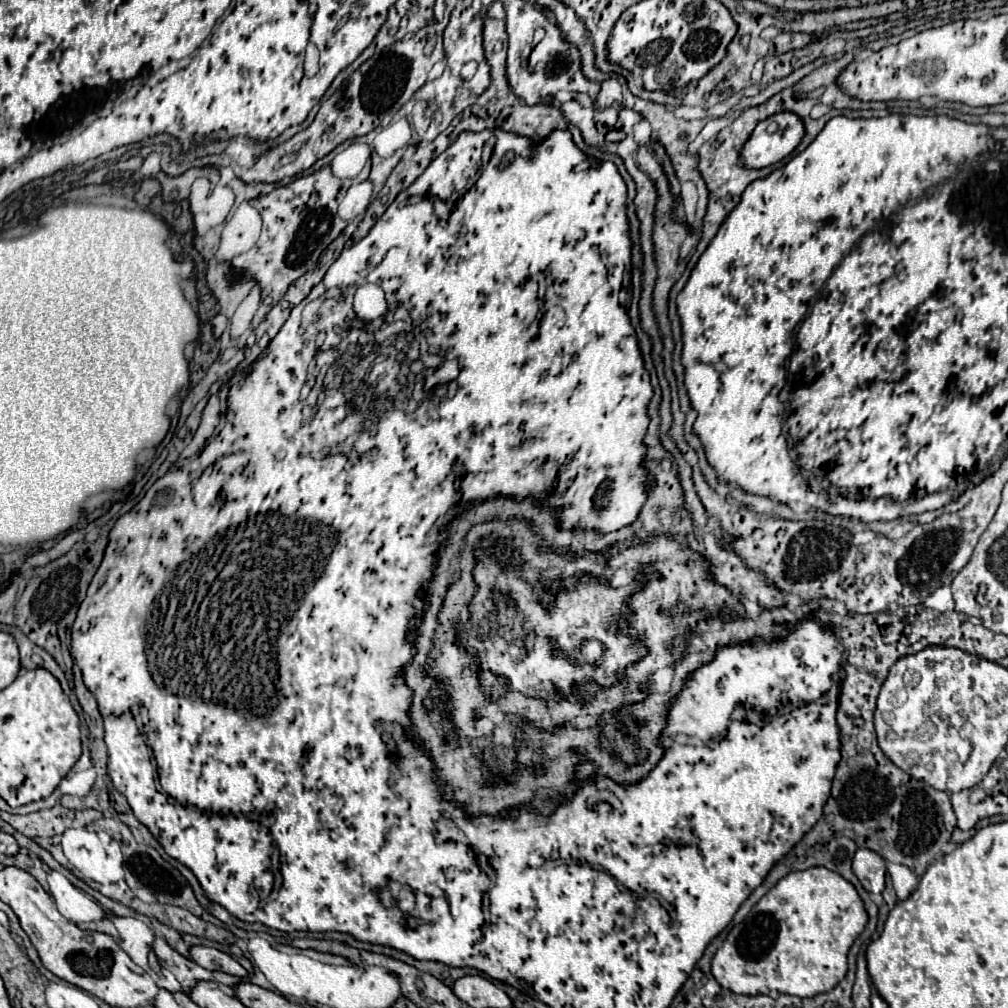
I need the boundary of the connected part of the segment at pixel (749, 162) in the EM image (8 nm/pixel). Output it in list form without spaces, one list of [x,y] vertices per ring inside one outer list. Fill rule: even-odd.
[[[777,112],[759,122],[747,146],[743,146],[743,164],[747,168],[765,168],[787,158],[805,138],[805,122],[795,112]]]

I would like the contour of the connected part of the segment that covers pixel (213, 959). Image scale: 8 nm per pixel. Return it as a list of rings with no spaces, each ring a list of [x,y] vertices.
[[[191,946],[189,952],[191,952],[191,960],[195,960],[199,966],[207,970],[219,970],[219,972],[233,974],[239,978],[247,976],[247,970],[237,960],[233,960],[229,954],[221,950],[215,950],[209,946]]]

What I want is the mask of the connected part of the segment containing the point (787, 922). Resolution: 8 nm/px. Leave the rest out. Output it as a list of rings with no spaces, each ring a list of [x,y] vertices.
[[[815,866],[811,870],[803,870],[803,872],[791,872],[789,876],[785,876],[783,880],[777,882],[775,888],[771,888],[753,908],[751,912],[745,916],[743,922],[735,924],[731,928],[731,932],[727,934],[723,946],[715,952],[713,956],[713,962],[711,962],[711,972],[713,976],[717,978],[717,982],[735,992],[735,994],[769,994],[771,990],[779,992],[779,994],[793,994],[793,996],[801,996],[801,998],[811,998],[815,994],[821,994],[821,992],[827,992],[827,990],[833,990],[847,974],[847,952],[851,948],[851,944],[855,942],[855,938],[865,930],[867,926],[867,912],[865,912],[865,906],[863,906],[863,900],[859,898],[855,886],[851,882],[847,882],[843,876],[839,876],[837,872],[831,872],[823,866]]]

